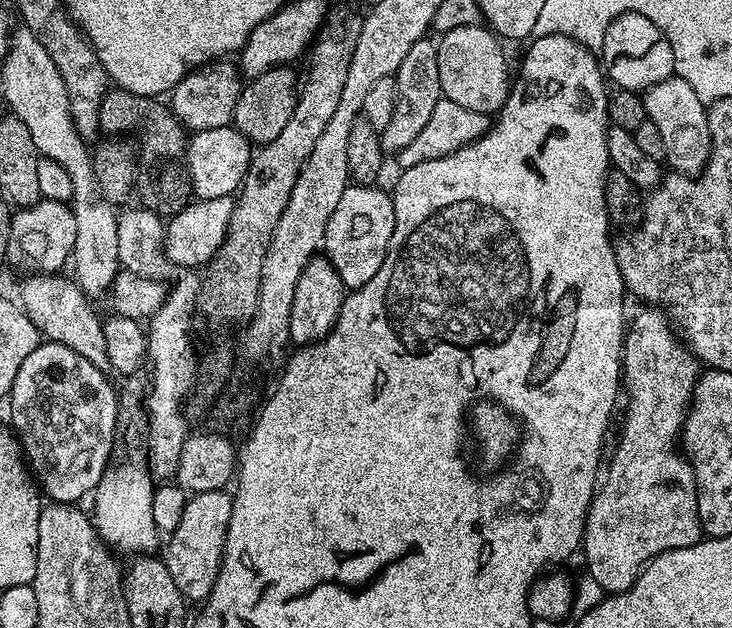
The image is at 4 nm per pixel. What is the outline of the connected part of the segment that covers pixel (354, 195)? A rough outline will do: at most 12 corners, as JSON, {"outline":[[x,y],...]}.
{"outline":[[349,183],[322,245],[345,289],[378,274],[394,202]]}

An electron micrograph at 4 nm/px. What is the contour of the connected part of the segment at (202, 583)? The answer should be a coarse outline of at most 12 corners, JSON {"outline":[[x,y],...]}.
{"outline":[[191,493],[162,559],[203,602],[224,561],[232,497]]}

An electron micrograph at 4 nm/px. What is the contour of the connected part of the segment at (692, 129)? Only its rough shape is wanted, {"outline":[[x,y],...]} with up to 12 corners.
{"outline":[[675,74],[643,93],[673,173],[699,176],[712,153],[708,109]]}

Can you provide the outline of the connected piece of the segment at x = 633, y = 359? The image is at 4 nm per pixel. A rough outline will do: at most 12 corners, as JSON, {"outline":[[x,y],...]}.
{"outline":[[656,306],[624,334],[624,433],[584,523],[587,575],[634,586],[702,539],[678,447],[702,364]]}

